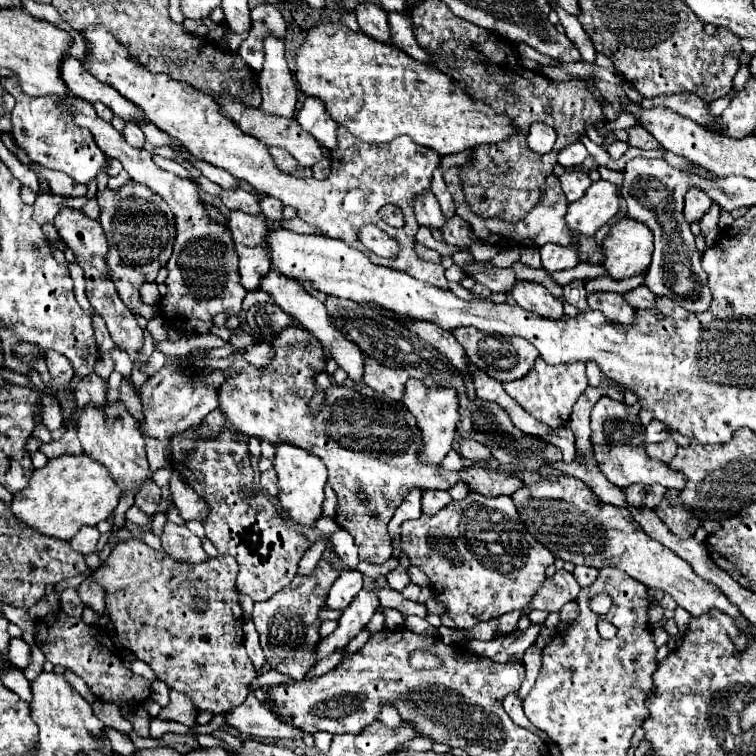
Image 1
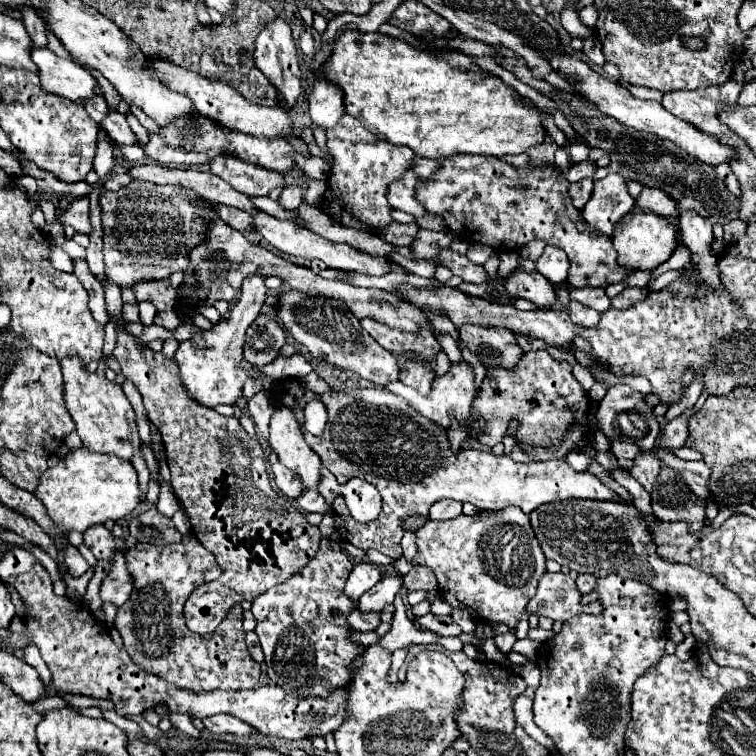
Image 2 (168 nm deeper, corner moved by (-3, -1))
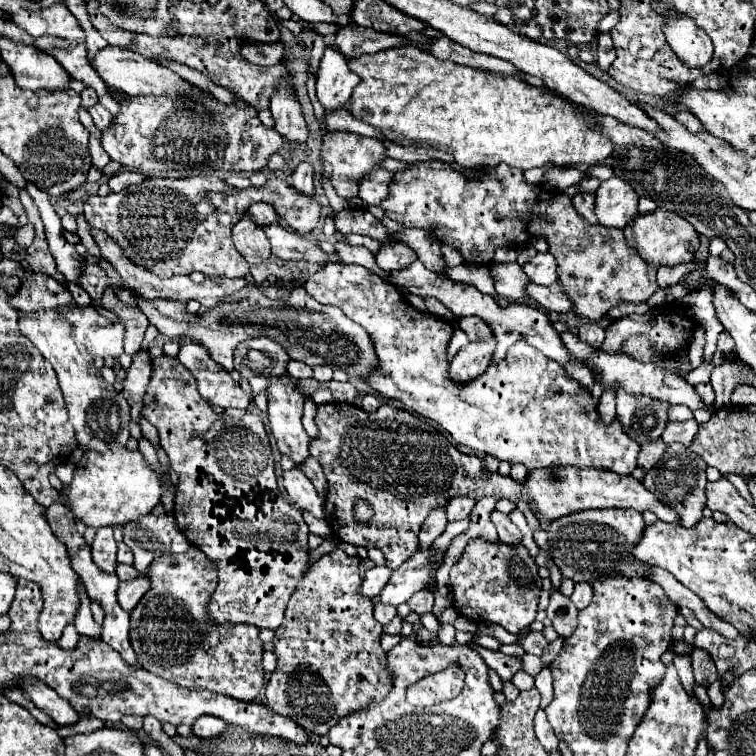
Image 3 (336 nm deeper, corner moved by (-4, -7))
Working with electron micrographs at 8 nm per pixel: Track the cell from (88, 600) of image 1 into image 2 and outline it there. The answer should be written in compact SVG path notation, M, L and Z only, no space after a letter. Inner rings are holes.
M117 551L113 567L111 567L109 575L101 583L101 599L111 601L115 605L123 605L129 599L131 591L133 591L133 577L127 571L123 553Z

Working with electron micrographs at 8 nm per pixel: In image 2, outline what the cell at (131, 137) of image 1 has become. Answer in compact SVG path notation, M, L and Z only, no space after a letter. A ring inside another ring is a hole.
M109 111L107 117L101 121L101 127L107 131L107 135L111 135L111 139L115 139L121 145L133 145L137 141L125 117L117 111Z

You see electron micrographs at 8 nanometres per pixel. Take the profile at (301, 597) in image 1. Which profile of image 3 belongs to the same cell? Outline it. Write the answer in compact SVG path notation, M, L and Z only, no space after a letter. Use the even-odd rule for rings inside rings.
M336 549L336 551L328 553L328 555L322 555L322 557L306 571L302 583L298 585L298 589L292 593L292 597L290 597L290 601L288 601L288 607L286 607L282 625L280 625L278 629L274 629L272 643L274 643L274 655L278 657L278 665L276 665L276 669L274 669L274 673L272 673L268 685L266 685L266 699L264 699L264 703L266 703L270 709L274 709L276 713L294 719L300 727L304 727L304 729L308 729L308 731L312 731L314 735L320 735L320 737L326 735L326 733L330 731L330 727L336 725L338 719L346 717L346 715L352 713L352 711L358 711L358 709L366 707L366 705L372 703L372 701L382 701L382 699L386 697L386 693L390 691L390 675L388 675L388 671L386 671L386 653L384 653L382 647L380 647L382 625L380 625L380 623L374 619L374 615L372 615L374 603L372 603L368 597L360 597L360 595L358 595L360 583L362 583L362 579L360 579L358 557L348 557L342 549Z

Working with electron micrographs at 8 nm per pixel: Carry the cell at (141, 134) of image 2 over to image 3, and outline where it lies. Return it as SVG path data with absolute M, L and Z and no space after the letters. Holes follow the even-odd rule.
M40 37L34 41L34 47L50 53L52 57L56 57L56 61L60 61L60 65L78 81L84 81L88 87L92 87L98 93L100 103L112 113L120 113L120 105L116 103L116 99L112 95L104 95L108 93L108 87L104 85L104 81L100 81L100 77L96 77L96 71L92 69L92 65L88 63L86 57L86 47L72 43L72 41L64 41L64 39L56 39L56 37Z

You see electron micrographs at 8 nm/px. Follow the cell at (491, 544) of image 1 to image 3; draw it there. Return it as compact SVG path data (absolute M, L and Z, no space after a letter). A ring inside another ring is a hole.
M476 537L466 543L462 557L454 563L450 585L458 615L464 615L474 623L498 623L516 635L536 617L542 577L538 575L534 557L524 545L504 545L502 541L492 543Z

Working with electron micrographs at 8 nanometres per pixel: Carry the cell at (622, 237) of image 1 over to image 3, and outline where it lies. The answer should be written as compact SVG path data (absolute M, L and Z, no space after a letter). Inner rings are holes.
M656 209L646 215L636 215L624 227L624 237L626 237L628 245L632 245L632 249L636 249L646 263L652 263L656 267L664 267L664 265L676 267L676 265L692 261L692 249L698 243L696 229L692 229L692 225L688 225L688 221L684 221L682 217L678 217L676 213L672 213L668 209Z

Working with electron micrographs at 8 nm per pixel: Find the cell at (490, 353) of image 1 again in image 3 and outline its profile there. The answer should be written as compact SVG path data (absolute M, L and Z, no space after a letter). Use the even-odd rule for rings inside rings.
M460 317L458 327L468 335L470 341L488 341L492 339L492 329L480 317Z

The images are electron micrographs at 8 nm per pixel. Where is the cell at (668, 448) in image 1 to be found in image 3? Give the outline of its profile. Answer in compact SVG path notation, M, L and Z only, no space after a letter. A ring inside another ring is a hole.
M688 419L688 421L674 421L674 423L668 423L664 433L662 433L662 441L666 445L672 445L672 443L680 443L680 445L690 445L694 435L698 431L698 423L696 419Z

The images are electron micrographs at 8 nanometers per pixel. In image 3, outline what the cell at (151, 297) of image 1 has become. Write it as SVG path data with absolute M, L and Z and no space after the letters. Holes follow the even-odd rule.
M140 347L138 353L132 357L132 365L126 369L122 395L130 403L130 415L134 423L140 423L142 417L142 397L146 393L148 381L152 373L152 355L148 347Z

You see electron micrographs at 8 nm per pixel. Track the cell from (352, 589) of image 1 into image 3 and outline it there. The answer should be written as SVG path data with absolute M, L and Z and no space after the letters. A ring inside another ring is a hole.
M386 565L368 569L366 575L364 575L364 579L362 579L362 585L360 585L360 595L370 597L370 599L376 597L380 593L380 589L388 583L390 575L392 575L392 569L388 569Z

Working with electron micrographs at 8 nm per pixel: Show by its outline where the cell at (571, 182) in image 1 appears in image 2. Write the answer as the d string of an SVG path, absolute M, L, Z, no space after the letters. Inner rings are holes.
M581 179L581 181L573 183L569 187L569 195L573 199L573 205L577 209L583 209L585 203L589 201L589 197L591 197L591 191L593 191L593 181L591 179Z

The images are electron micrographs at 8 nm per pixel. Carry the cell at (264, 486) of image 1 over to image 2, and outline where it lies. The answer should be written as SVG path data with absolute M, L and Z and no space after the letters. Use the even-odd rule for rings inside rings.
M275 463L275 465L273 465L273 475L275 475L275 485L277 485L277 489L279 489L285 497L297 499L297 497L305 491L299 475L295 475L295 473L293 473L291 469L287 469L283 463Z

